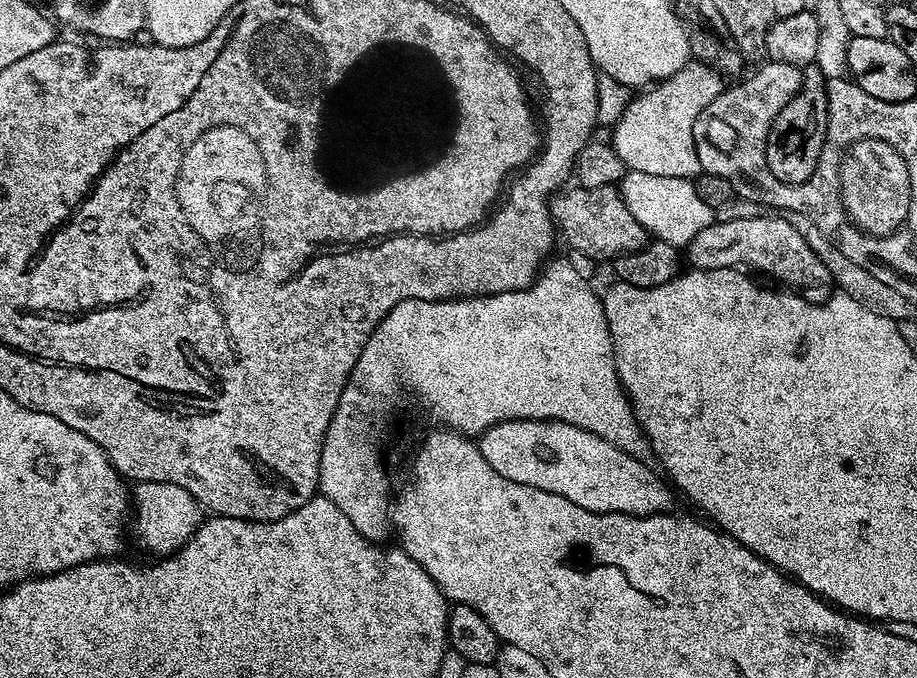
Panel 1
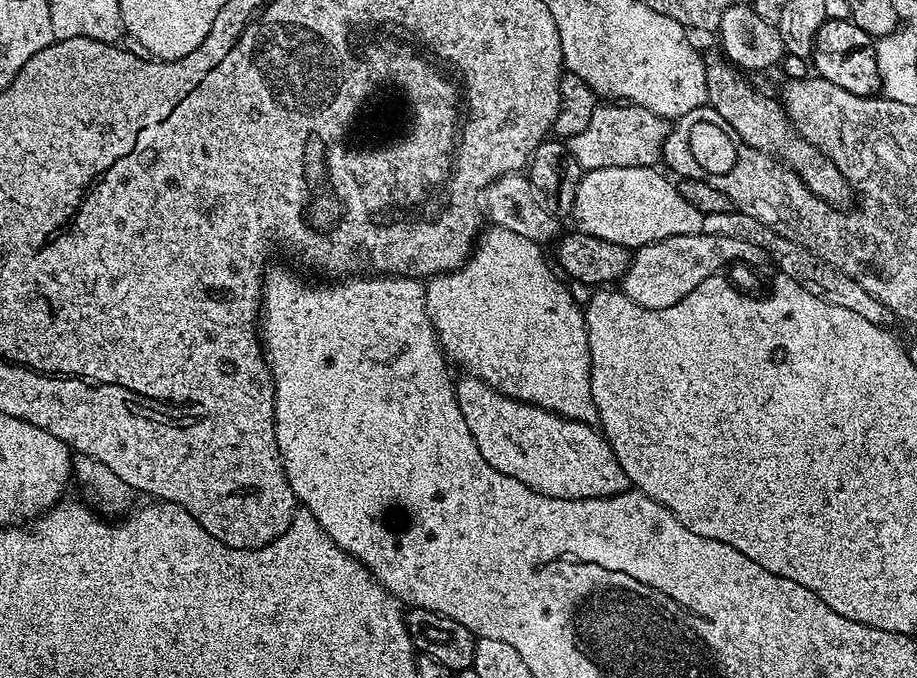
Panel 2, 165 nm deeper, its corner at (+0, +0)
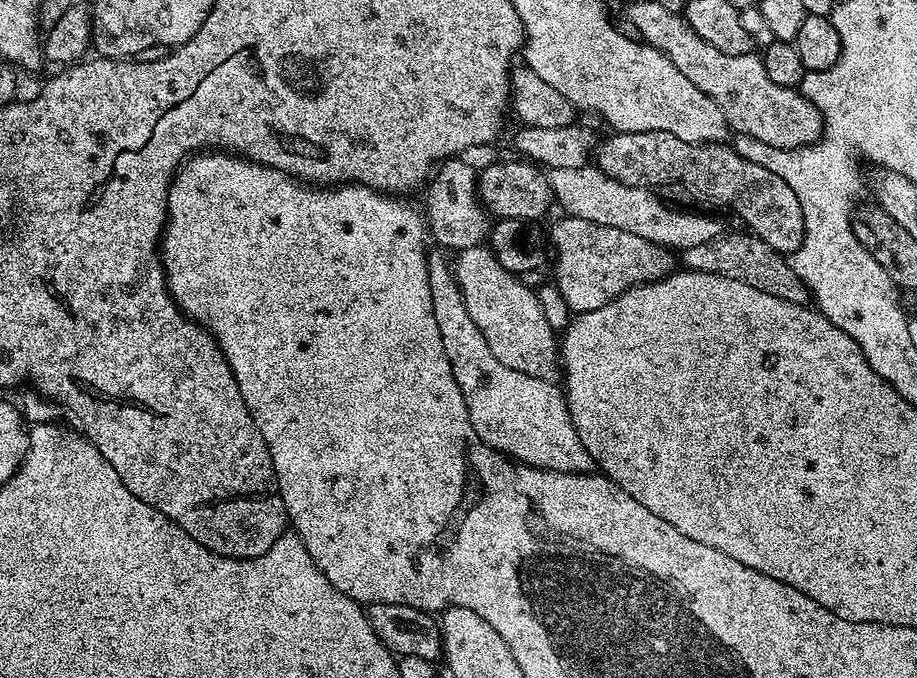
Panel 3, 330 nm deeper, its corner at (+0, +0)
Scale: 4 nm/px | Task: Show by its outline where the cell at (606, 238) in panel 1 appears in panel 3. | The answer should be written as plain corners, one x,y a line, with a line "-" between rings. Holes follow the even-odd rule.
449,158
431,173
427,181
428,212
426,228
444,250
474,248
485,243
490,234
490,216
478,199
478,172
464,158

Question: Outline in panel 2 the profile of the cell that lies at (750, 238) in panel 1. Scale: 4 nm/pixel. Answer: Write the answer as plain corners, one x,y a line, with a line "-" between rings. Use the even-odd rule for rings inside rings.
705,232
662,238
632,252
632,261
622,281
622,291
638,306
662,310
682,302
682,298
686,298
694,286
706,282
706,278
723,273
724,264
732,264
735,260
741,260
744,264
757,264
760,268
769,267
770,264
762,246
754,246
754,242
742,242
742,238
726,238

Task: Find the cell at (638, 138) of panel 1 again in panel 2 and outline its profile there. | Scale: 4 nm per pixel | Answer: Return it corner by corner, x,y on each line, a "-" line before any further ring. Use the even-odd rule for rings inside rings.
604,102
590,114
586,130
567,137
566,143
584,170
606,166
651,168
661,163
669,131
669,121
648,109
627,102

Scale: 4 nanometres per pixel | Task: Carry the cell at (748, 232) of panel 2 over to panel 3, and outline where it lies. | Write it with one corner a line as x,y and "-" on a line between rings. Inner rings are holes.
747,230
739,231
725,231
702,246
684,250
683,267
694,272
713,272
719,276
734,278
738,282
746,282
746,286
754,290
762,290
779,300
807,305
810,300
808,287
801,282
798,274
794,274
791,263
781,253
775,252
764,240
758,239

